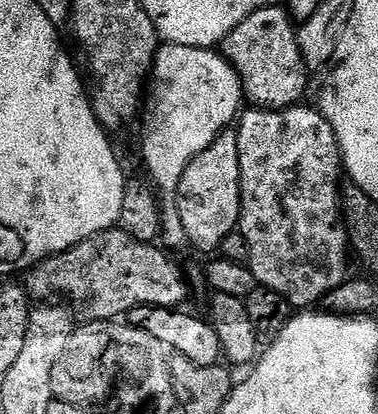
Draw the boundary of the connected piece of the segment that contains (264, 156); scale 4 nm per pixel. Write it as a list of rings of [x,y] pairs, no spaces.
[[[298,105],[286,107],[284,111],[266,111],[264,109],[249,109],[240,116],[236,124],[237,144],[239,145],[239,169],[241,170],[241,222],[239,229],[247,241],[249,262],[247,264],[256,282],[262,287],[271,289],[287,300],[297,309],[309,309],[320,304],[325,296],[331,293],[340,283],[345,282],[347,272],[345,266],[351,260],[349,237],[345,234],[345,225],[341,217],[341,189],[343,186],[343,160],[341,146],[337,144],[331,125],[312,106]]]

